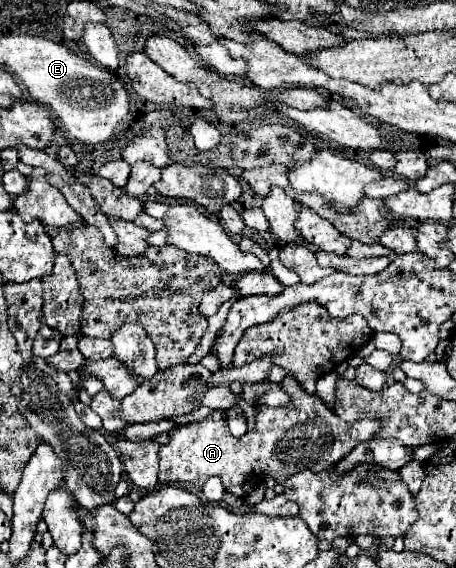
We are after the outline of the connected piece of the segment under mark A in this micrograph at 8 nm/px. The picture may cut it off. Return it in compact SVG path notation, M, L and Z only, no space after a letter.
M283 379L281 387L285 387L285 391L289 391L289 395L293 395L293 399L297 399L297 407L255 407L257 423L255 423L255 429L249 431L249 437L235 439L229 433L221 411L213 411L203 421L187 423L173 429L169 433L171 441L159 449L159 481L169 483L169 485L193 483L195 487L203 487L211 475L219 475L223 481L223 487L231 495L245 497L257 485L257 479L263 481L265 475L271 475L277 483L283 483L289 475L295 475L297 471L303 471L303 469L325 471L325 469L333 467L337 461L341 461L355 445L369 441L371 437L375 437L381 431L381 419L377 419L377 417L363 417L355 423L339 421L333 415L333 411L329 411L329 407L325 407L321 401L315 403L315 395L301 391L301 387L295 379Z

